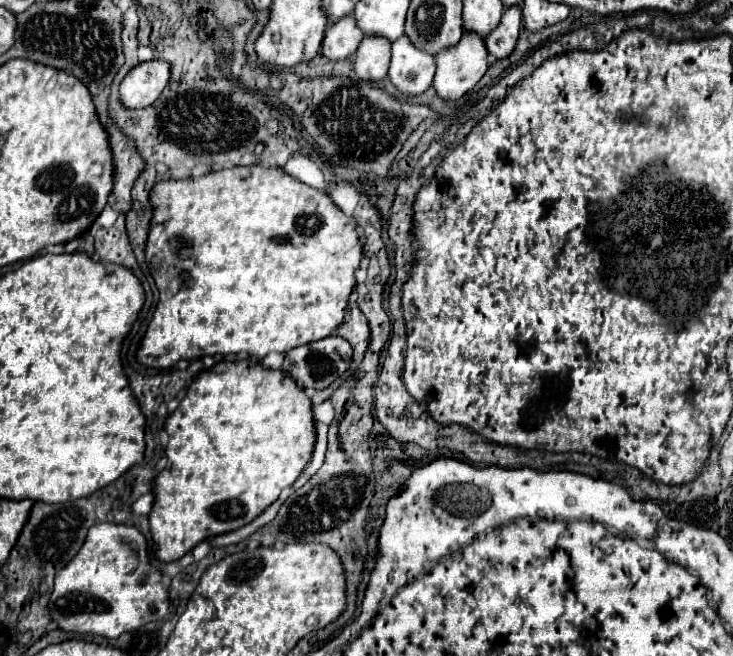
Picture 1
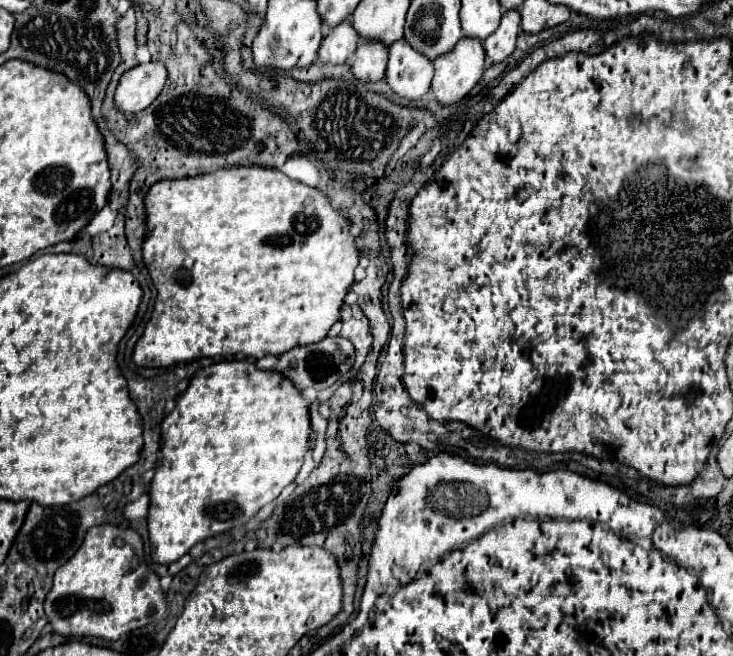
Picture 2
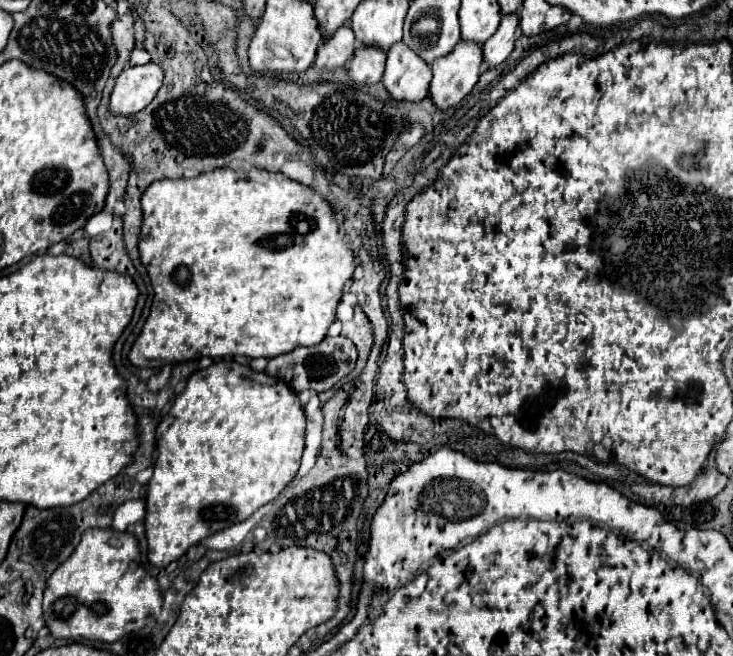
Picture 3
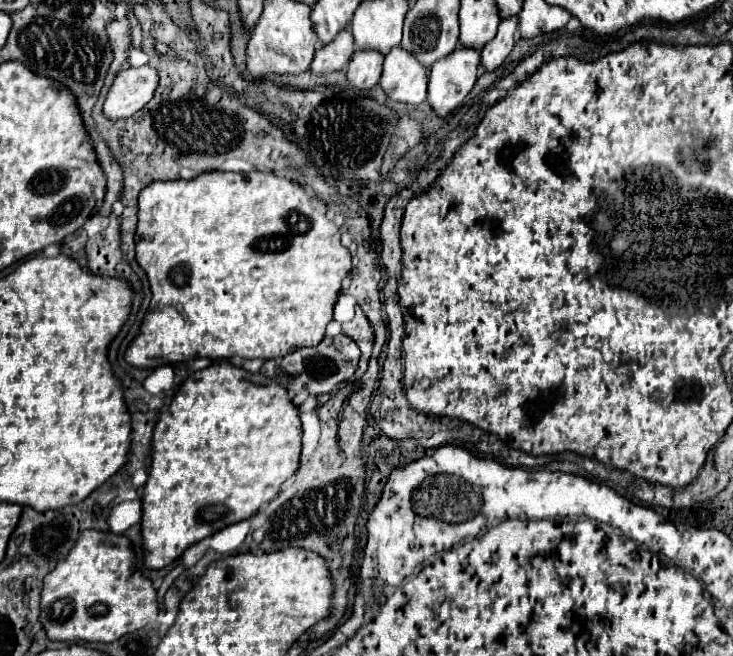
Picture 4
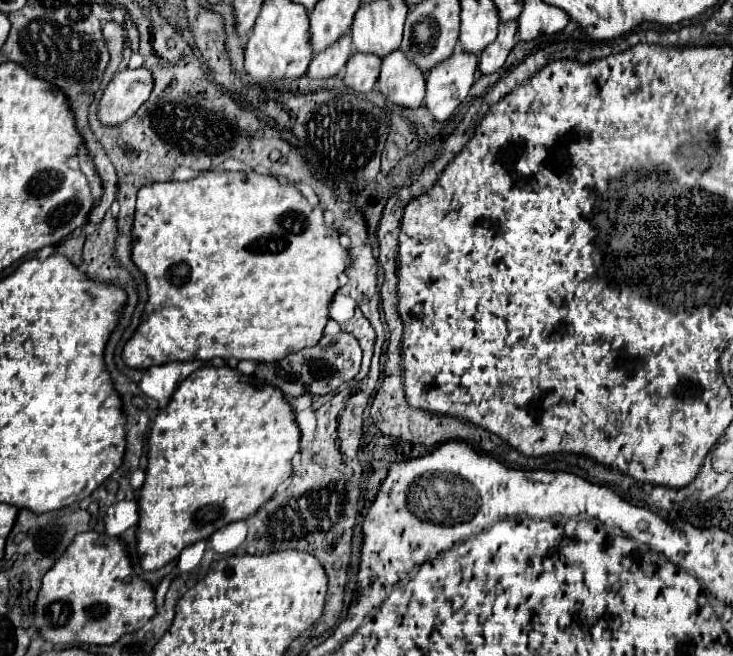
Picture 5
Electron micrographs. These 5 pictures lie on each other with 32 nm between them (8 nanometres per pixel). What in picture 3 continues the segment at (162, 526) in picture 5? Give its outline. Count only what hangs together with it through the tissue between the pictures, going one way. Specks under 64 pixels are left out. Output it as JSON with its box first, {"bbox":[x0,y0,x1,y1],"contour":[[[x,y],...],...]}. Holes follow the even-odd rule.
{"bbox":[144,360,304,568],"contour":[[[220,360],[214,362],[212,366],[204,368],[204,370],[196,370],[188,382],[186,388],[174,398],[174,404],[170,408],[168,414],[162,416],[162,422],[158,424],[156,430],[156,460],[154,460],[154,474],[148,482],[146,488],[146,518],[144,518],[144,528],[146,528],[146,542],[148,542],[148,564],[154,568],[166,568],[170,562],[180,560],[186,550],[194,544],[198,544],[200,540],[204,540],[206,536],[212,536],[232,524],[244,522],[246,518],[250,518],[260,506],[272,502],[288,484],[288,480],[292,480],[300,468],[300,458],[302,458],[302,450],[304,450],[304,412],[302,412],[302,404],[298,402],[296,394],[290,392],[290,388],[264,374],[264,380],[258,380],[258,374],[254,374],[248,366],[230,362],[230,360]]]}

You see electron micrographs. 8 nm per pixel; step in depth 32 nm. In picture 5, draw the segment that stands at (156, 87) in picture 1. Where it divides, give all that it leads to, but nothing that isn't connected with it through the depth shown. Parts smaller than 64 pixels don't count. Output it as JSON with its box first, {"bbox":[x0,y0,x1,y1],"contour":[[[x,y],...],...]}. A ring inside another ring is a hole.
{"bbox":[98,68,152,126],"contour":[[[126,68],[122,72],[116,72],[98,102],[98,122],[102,126],[116,126],[126,122],[134,116],[140,104],[148,100],[150,92],[152,74],[146,68]]]}

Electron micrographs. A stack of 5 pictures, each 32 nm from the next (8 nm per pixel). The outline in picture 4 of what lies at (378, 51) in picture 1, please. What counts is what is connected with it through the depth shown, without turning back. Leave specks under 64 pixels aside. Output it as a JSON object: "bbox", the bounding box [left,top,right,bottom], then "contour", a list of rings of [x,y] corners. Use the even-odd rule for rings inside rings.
{"bbox":[346,50,384,90],"contour":[[[356,50],[348,62],[348,70],[346,70],[348,82],[358,90],[370,90],[380,80],[382,62],[384,56],[378,52]]]}

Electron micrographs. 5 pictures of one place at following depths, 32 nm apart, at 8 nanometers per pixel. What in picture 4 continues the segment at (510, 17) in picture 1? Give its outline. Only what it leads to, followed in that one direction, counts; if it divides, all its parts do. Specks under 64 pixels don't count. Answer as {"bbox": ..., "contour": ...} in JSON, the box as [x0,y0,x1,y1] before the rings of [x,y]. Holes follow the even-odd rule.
{"bbox":[480,18,518,72],"contour":[[[508,18],[500,22],[496,38],[490,40],[480,52],[480,60],[486,72],[494,72],[504,64],[506,56],[512,52],[516,44],[516,30],[518,30],[518,18]]]}

